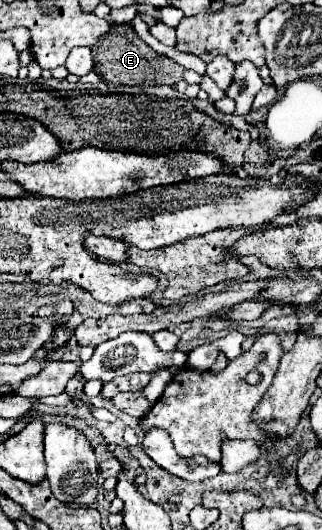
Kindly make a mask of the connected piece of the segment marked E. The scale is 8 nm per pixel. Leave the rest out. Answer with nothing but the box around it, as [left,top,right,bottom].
[92,25,184,85]

